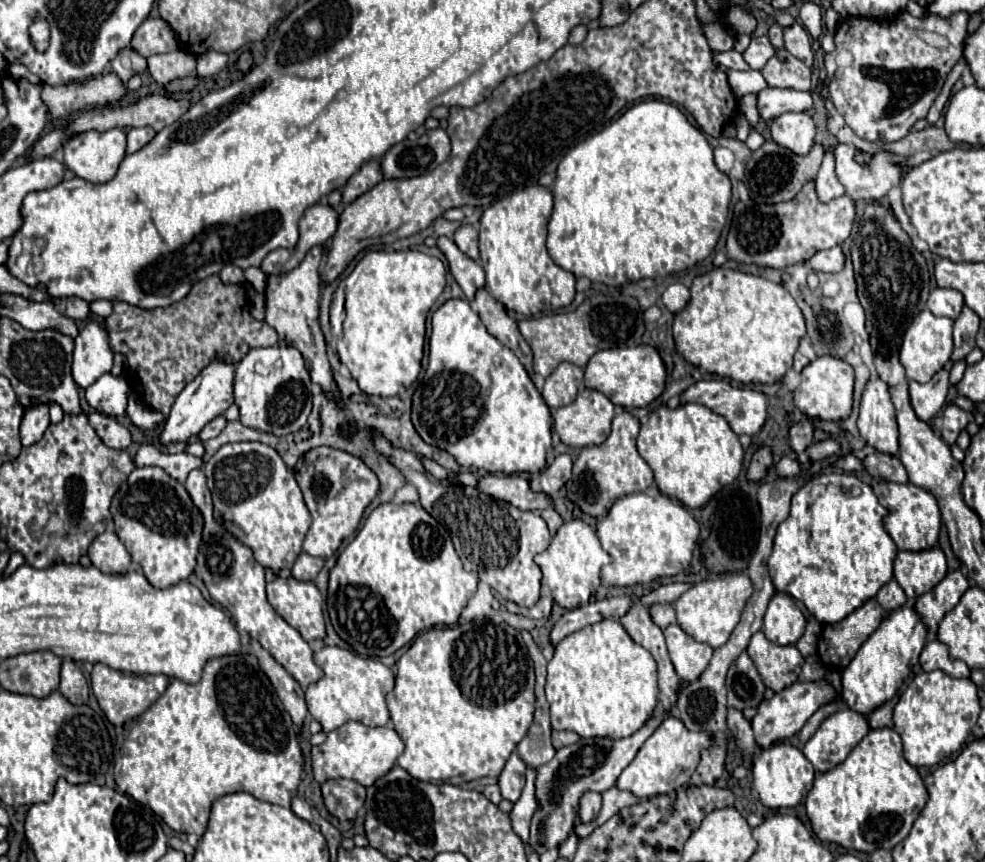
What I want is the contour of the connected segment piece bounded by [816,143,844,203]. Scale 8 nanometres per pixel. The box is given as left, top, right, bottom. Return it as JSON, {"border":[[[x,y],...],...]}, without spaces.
{"border":[[[838,143],[832,145],[830,149],[826,149],[822,167],[820,167],[818,175],[816,175],[816,193],[818,193],[820,201],[824,201],[824,203],[830,201],[830,199],[834,199],[834,197],[844,195],[844,185],[836,179],[836,171],[834,171],[834,165],[836,165],[836,161],[834,161],[834,149],[836,147],[838,147]]]}

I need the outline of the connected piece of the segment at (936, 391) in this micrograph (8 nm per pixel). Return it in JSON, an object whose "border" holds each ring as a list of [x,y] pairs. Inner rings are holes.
{"border":[[[938,371],[928,383],[910,381],[910,403],[920,421],[930,421],[944,405],[948,393],[948,373]]]}

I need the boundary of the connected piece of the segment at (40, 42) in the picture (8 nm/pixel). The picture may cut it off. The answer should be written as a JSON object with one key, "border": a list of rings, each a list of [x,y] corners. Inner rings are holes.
{"border":[[[38,19],[30,27],[30,37],[34,41],[34,47],[38,51],[44,51],[48,47],[48,23],[44,19]]]}

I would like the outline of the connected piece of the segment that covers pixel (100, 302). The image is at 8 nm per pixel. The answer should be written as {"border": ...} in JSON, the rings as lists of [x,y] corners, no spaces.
{"border":[[[96,299],[96,303],[90,303],[90,311],[98,317],[108,317],[112,313],[112,303],[106,299]]]}

